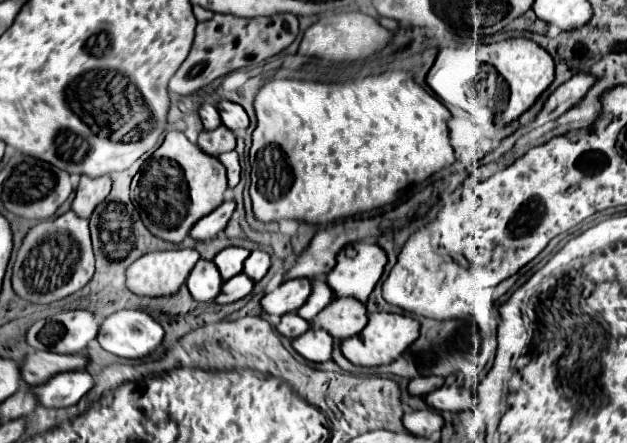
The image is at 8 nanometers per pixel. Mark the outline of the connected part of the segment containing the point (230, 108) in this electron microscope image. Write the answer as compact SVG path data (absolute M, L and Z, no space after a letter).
M221 100L217 104L217 110L219 110L219 116L221 116L223 124L229 130L239 130L239 128L245 130L249 126L249 116L243 110L243 106L239 106L235 102L229 102L229 100Z

